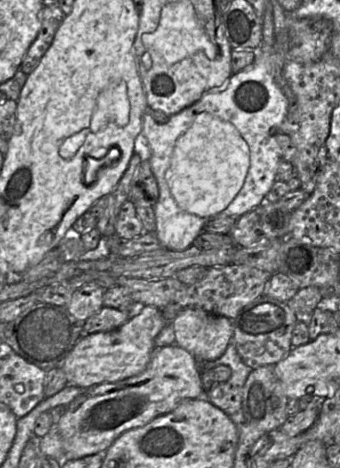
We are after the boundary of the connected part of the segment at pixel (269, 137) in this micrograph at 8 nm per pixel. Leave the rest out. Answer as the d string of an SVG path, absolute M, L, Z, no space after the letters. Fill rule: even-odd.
M261 45L253 51L255 55L253 64L246 70L232 73L225 90L217 93L207 92L192 105L169 116L168 121L164 124L156 123L150 114L146 114L145 112L143 114L141 132L150 145L149 162L159 189L158 200L153 207L156 218L156 229L154 233L164 249L185 250L193 245L195 239L204 231L209 221L219 217L238 218L257 208L265 201L266 195L270 191L273 183L277 180L278 167L282 161L282 150L277 143L275 134L280 130L280 125L287 115L289 102L271 74L268 52L262 52Z

